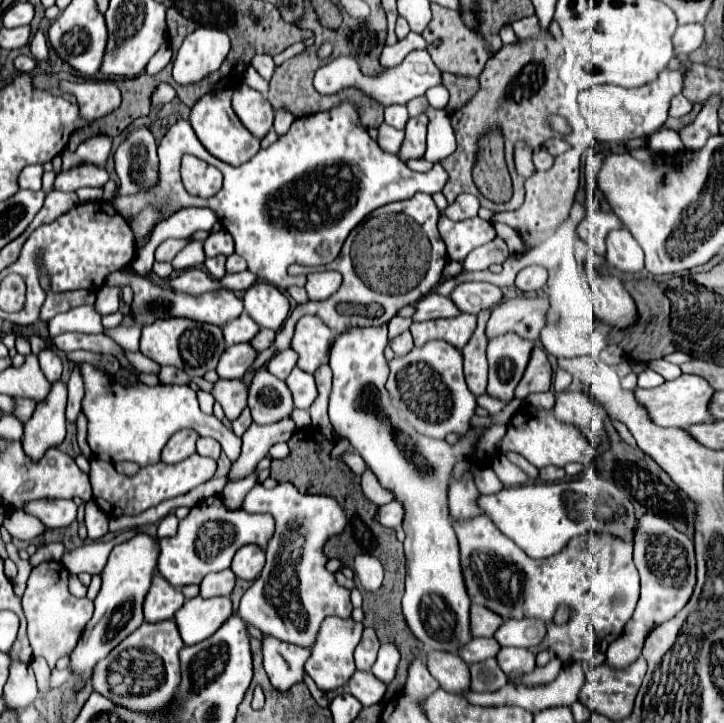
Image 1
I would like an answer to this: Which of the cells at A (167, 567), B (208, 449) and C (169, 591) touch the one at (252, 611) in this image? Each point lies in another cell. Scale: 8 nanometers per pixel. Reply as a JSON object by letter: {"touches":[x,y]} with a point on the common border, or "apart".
{"A":{"touches":[262,513]},"B":"apart","C":"apart"}

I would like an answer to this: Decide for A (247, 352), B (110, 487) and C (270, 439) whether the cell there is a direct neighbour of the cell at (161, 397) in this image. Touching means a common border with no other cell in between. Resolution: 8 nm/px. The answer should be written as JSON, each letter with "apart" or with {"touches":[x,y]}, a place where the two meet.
{"A":"apart","B":{"touches":[102,460]},"C":{"touches":[241,450]}}

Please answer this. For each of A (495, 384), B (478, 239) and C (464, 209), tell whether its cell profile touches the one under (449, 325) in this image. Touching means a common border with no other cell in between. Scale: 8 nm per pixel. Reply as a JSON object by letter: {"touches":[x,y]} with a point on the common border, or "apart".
{"A":"apart","B":"apart","C":"apart"}

